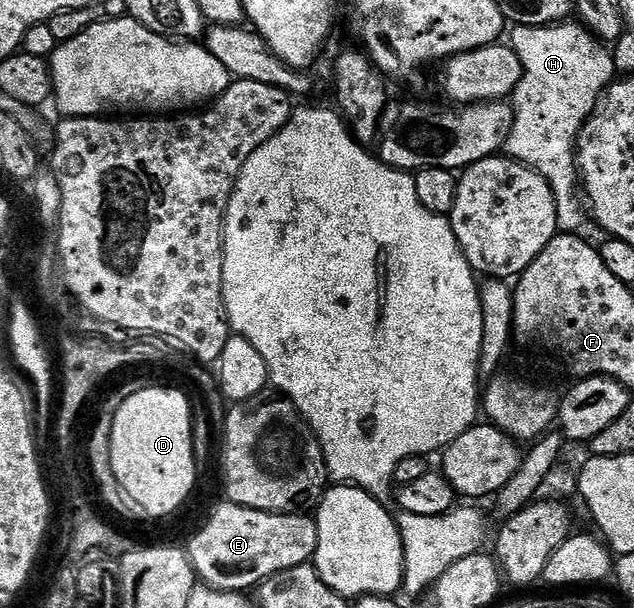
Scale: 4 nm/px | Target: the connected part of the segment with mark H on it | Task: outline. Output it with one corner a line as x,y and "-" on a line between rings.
564,21
550,27
515,25
510,28
510,31
509,46
515,50
521,61
523,76
509,99
513,114
510,116
505,136
505,151
510,158
516,159
518,163
524,163
526,167
533,169
545,179
555,198
559,231
575,233
580,230
578,227
583,223
583,215
585,219
585,207
577,194
575,139
579,136
579,131
585,125
585,121
593,113
596,101
612,82
616,74
615,63
611,59
610,50
586,27
575,21

